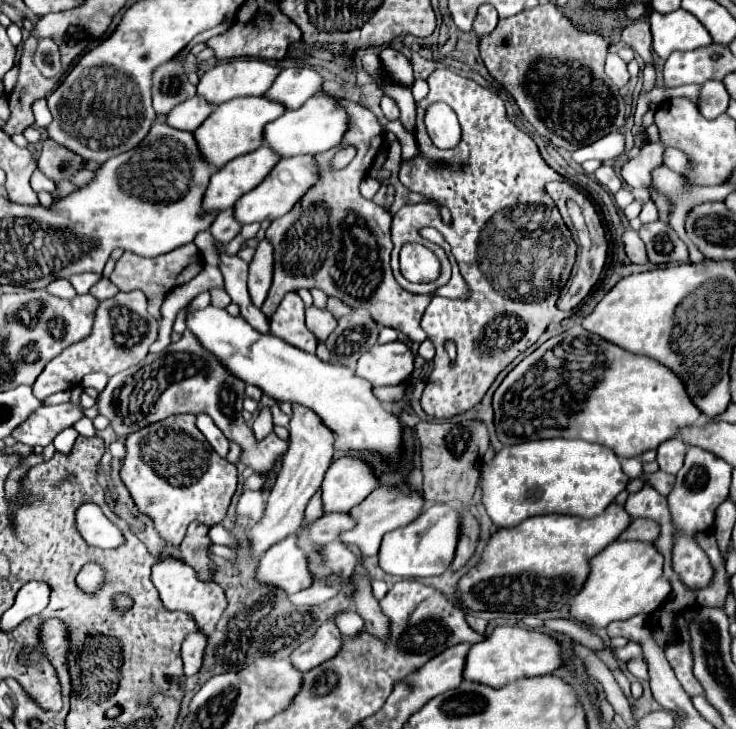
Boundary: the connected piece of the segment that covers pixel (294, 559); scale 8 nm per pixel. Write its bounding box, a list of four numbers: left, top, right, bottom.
[255,534,311,594]

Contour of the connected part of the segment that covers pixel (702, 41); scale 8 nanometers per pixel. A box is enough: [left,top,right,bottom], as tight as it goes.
[649,8,713,60]

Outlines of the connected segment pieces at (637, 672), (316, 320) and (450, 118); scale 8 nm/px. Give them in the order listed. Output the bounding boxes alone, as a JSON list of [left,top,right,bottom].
[[627,660,649,680],[305,306,337,342],[425,102,459,148]]

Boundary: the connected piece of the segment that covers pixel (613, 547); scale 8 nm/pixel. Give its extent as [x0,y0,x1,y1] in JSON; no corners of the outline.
[569,542,669,628]

